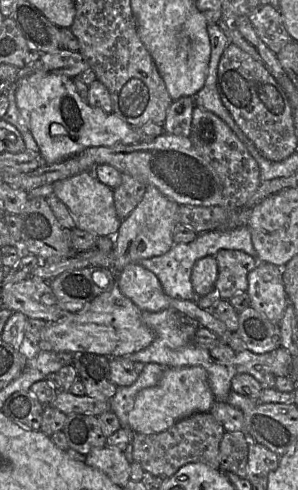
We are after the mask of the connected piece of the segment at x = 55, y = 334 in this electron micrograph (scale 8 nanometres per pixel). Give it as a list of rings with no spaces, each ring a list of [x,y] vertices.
[[[116,283],[110,291],[95,298],[82,311],[64,314],[55,325],[47,326],[37,346],[43,351],[119,358],[145,349],[153,340],[153,332],[142,320],[142,311],[121,293]]]

